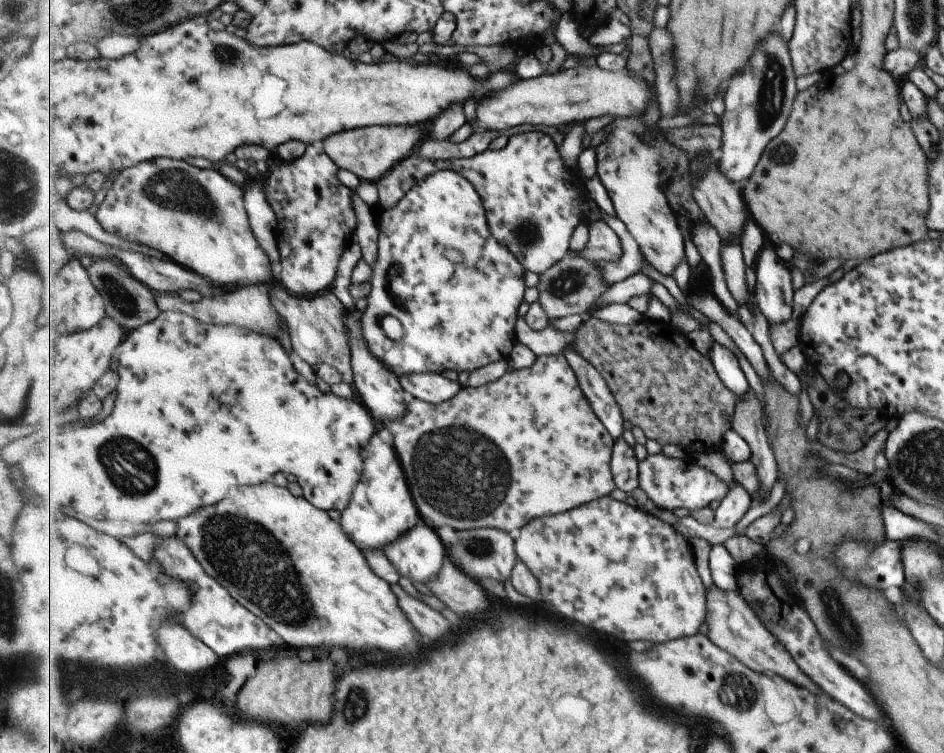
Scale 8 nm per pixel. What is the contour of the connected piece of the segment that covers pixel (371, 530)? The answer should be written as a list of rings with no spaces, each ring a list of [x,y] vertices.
[[[375,433],[366,447],[365,458],[363,476],[355,486],[349,508],[336,516],[345,534],[349,534],[349,538],[363,551],[371,548],[382,550],[415,528],[422,517],[414,495],[409,490],[410,484],[407,484],[406,472],[403,472],[402,459],[397,449],[385,444],[381,436]]]

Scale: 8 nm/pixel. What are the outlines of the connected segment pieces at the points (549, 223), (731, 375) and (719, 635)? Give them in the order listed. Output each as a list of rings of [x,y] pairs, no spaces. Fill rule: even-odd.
[[[541,131],[513,134],[502,149],[486,149],[468,159],[435,161],[421,158],[417,153],[402,162],[376,182],[380,203],[385,209],[395,208],[427,176],[442,170],[455,170],[472,182],[482,196],[491,234],[519,258],[526,270],[539,275],[567,256],[569,240],[583,222],[586,198],[578,176],[563,162],[553,138]]]
[[[713,341],[709,348],[709,355],[711,355],[715,370],[722,377],[727,388],[732,390],[738,400],[747,398],[751,392],[751,386],[749,386],[749,380],[747,380],[745,372],[741,370],[741,364],[733,351],[723,344]]]
[[[713,583],[706,591],[707,595],[707,626],[710,639],[723,650],[739,658],[743,664],[761,673],[783,676],[785,680],[807,688],[811,694],[820,692],[821,688],[815,686],[814,681],[803,672],[789,649],[763,624],[758,613],[751,608],[748,600],[738,590],[726,592]]]

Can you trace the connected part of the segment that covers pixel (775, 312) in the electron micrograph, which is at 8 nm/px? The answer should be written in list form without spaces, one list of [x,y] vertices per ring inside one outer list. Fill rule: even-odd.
[[[768,242],[755,266],[757,304],[771,326],[783,324],[793,316],[795,288],[791,270],[776,254],[777,245]]]

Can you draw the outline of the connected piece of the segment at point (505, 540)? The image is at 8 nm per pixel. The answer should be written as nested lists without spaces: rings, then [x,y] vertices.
[[[483,527],[457,531],[457,536],[461,538],[461,542],[448,548],[448,556],[451,556],[453,562],[467,575],[479,582],[489,578],[489,580],[499,580],[503,583],[511,578],[511,572],[519,560],[516,535],[501,529]]]

